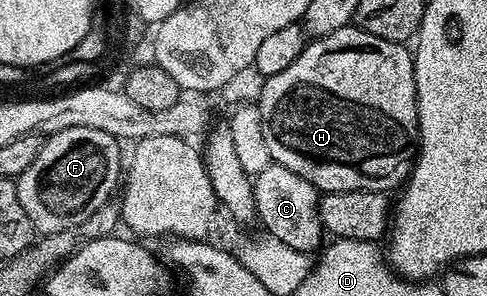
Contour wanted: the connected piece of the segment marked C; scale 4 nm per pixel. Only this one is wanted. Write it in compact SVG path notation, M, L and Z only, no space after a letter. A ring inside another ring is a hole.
M271 161L268 169L253 176L254 200L256 201L257 222L262 222L265 234L284 241L284 245L292 245L292 249L314 253L323 246L324 228L318 212L320 192L304 177L294 171L293 166L285 167Z

